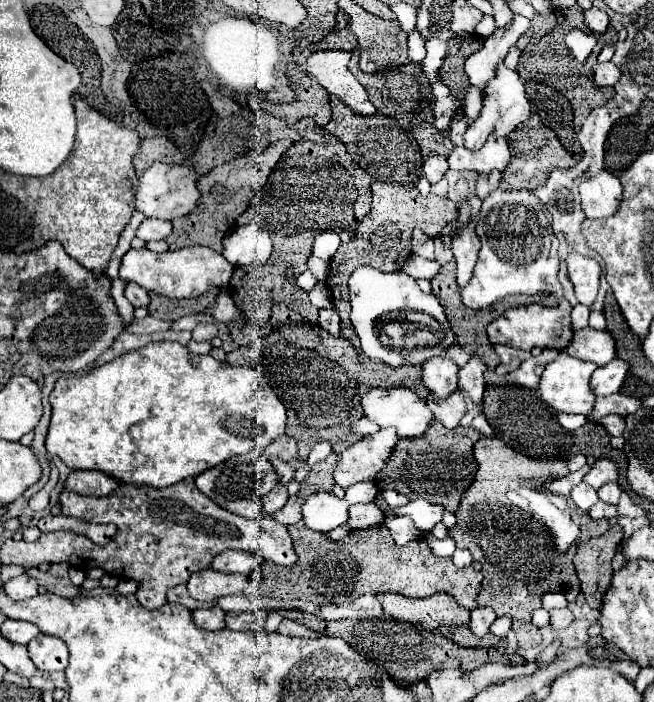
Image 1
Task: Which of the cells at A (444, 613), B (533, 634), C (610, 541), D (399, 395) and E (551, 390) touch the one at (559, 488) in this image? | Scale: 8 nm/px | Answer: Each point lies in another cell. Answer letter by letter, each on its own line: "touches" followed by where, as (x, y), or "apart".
A: apart
B: touches (553, 492)
C: apart
D: apart
E: apart

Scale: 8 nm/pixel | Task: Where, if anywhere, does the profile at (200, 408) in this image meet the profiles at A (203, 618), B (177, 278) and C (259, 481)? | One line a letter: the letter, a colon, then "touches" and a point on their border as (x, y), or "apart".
A: apart
B: apart
C: touches (230, 458)

